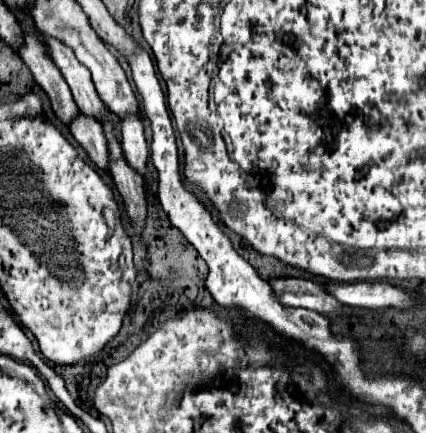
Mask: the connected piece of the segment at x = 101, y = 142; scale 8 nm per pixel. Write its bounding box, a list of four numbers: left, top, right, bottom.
[70,112,108,168]

